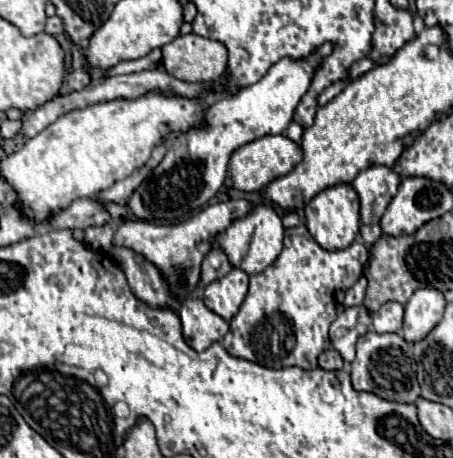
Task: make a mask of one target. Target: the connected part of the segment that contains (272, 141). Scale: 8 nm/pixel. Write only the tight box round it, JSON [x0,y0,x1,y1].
[229,136,301,192]

